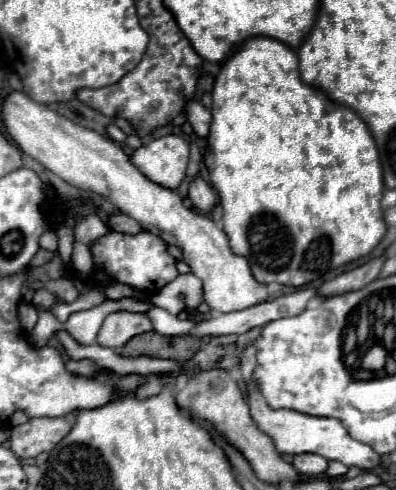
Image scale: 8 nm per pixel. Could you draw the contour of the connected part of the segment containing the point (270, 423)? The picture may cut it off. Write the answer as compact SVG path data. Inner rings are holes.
M249 345L243 351L243 365L241 365L241 377L247 383L247 403L249 403L251 417L255 421L255 425L273 439L273 443L275 443L279 453L287 453L287 455L315 453L315 455L321 455L321 457L325 457L329 461L331 459L333 461L341 461L347 467L359 467L359 469L373 469L373 467L379 465L379 455L369 445L355 441L345 431L345 427L341 425L339 419L313 417L313 415L303 415L299 411L289 411L289 409L277 409L277 411L271 409L265 403L257 383L253 381L253 369L255 369L255 347Z

